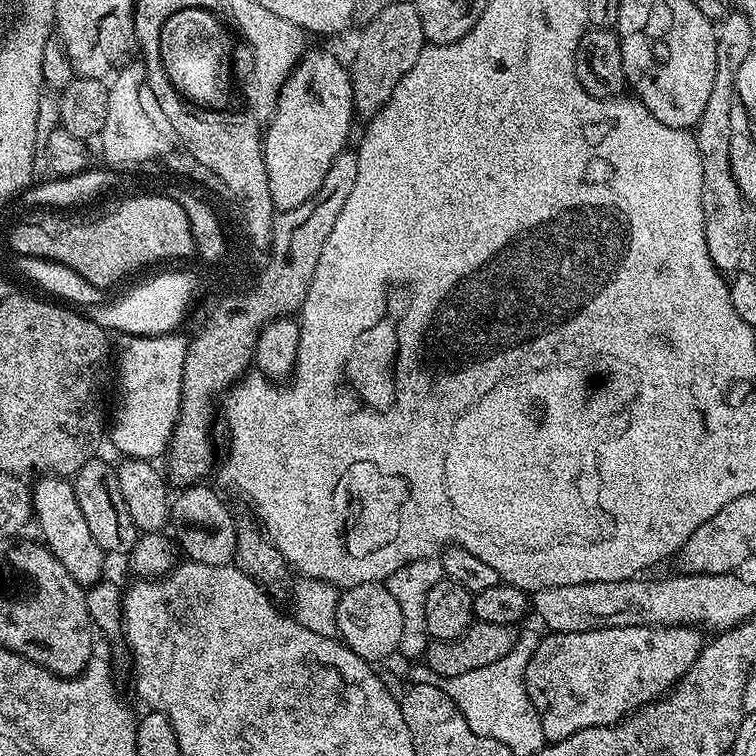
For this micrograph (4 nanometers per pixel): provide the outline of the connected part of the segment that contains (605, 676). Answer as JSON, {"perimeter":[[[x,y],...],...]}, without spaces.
{"perimeter":[[[675,624],[669,628],[655,628],[654,626],[622,626],[621,628],[603,628],[602,630],[582,630],[581,632],[548,632],[545,640],[540,645],[532,648],[530,662],[526,662],[526,694],[530,694],[530,702],[534,710],[538,710],[538,718],[542,722],[542,734],[545,741],[555,742],[570,738],[583,728],[593,728],[594,726],[606,726],[616,724],[619,720],[624,720],[633,712],[640,711],[647,704],[653,704],[661,696],[669,693],[675,688],[676,683],[694,666],[698,654],[704,648],[706,636],[701,629],[687,624]]]}

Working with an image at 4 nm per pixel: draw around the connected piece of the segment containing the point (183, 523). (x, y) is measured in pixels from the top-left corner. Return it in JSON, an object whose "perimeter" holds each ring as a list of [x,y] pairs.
{"perimeter":[[[203,483],[193,484],[175,493],[170,504],[170,524],[176,527],[175,543],[193,564],[231,564],[236,559],[237,521],[232,521],[232,512],[224,505],[223,498],[214,489],[204,487]]]}

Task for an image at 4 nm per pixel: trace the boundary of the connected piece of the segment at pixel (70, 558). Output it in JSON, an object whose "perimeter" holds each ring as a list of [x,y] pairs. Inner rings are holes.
{"perimeter":[[[41,475],[37,484],[31,485],[32,489],[32,514],[34,524],[40,527],[43,543],[66,566],[70,578],[78,582],[87,590],[97,584],[105,575],[104,560],[106,554],[98,542],[94,542],[94,534],[90,534],[90,525],[82,510],[78,507],[78,498],[74,498],[71,479],[63,476]]]}

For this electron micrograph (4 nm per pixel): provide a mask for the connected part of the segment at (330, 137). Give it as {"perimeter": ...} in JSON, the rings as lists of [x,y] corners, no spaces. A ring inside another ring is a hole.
{"perimeter":[[[309,51],[304,59],[296,65],[296,69],[288,75],[288,81],[282,86],[280,96],[276,100],[270,119],[263,133],[263,152],[265,174],[269,176],[270,194],[273,195],[273,206],[280,212],[290,210],[294,206],[302,206],[306,198],[322,186],[322,178],[330,170],[334,158],[345,151],[348,131],[354,121],[352,107],[352,77],[349,69],[344,68],[328,52]]]}

